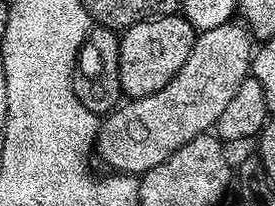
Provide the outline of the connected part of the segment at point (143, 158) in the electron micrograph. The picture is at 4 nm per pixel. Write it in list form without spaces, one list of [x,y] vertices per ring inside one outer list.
[[[238,20],[226,25],[202,30],[189,51],[181,71],[153,95],[145,95],[122,102],[114,111],[106,114],[99,126],[97,157],[108,165],[108,170],[119,175],[142,175],[165,163],[173,151],[185,147],[189,139],[214,130],[221,111],[225,111],[229,99],[237,87],[251,73],[253,38],[251,30]]]

